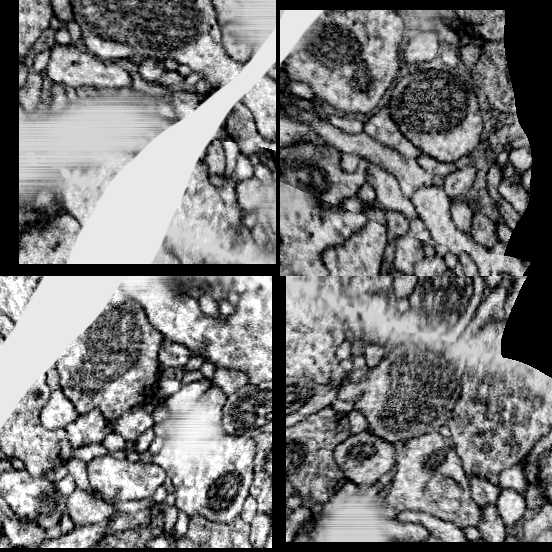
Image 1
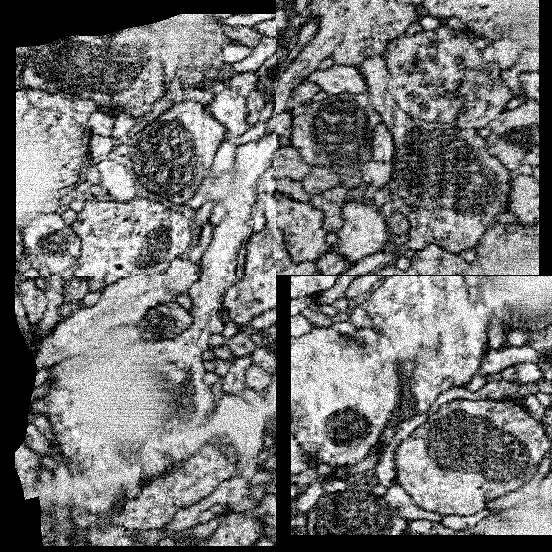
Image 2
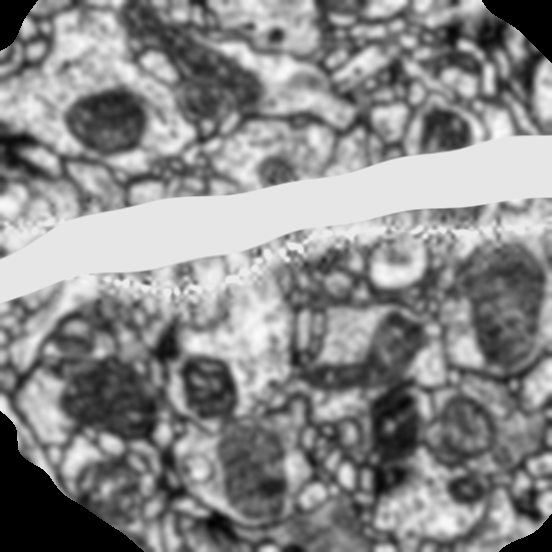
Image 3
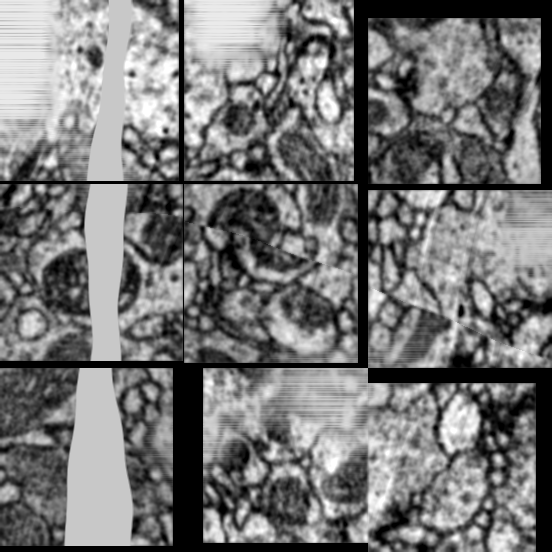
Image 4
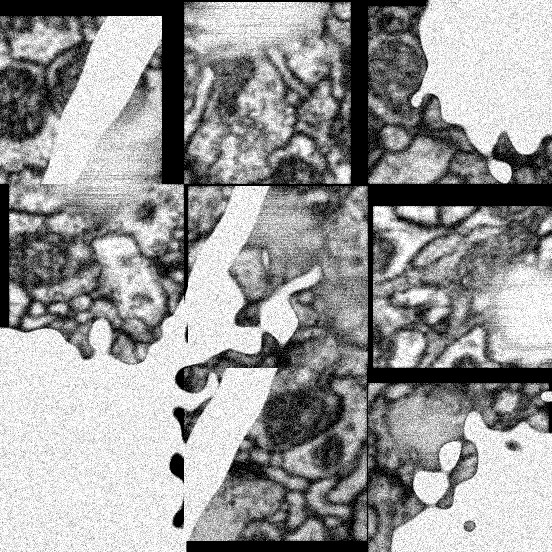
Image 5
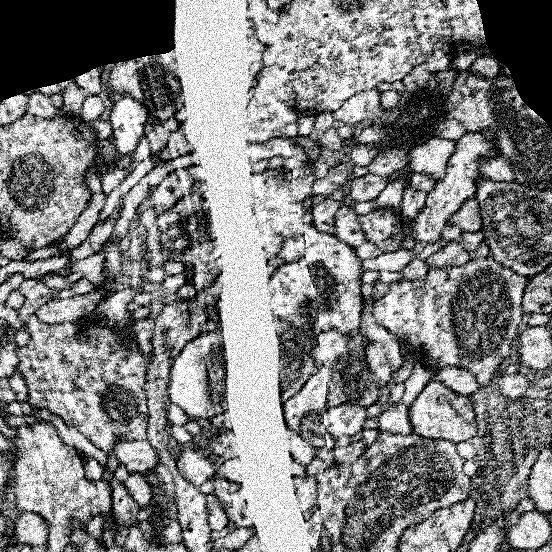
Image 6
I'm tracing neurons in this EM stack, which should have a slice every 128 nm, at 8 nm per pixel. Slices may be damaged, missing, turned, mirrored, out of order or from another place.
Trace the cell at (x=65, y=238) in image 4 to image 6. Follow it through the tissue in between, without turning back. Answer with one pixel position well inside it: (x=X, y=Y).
(x=177, y=184)

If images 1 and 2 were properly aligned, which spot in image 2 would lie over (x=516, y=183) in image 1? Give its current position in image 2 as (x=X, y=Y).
(x=240, y=52)

